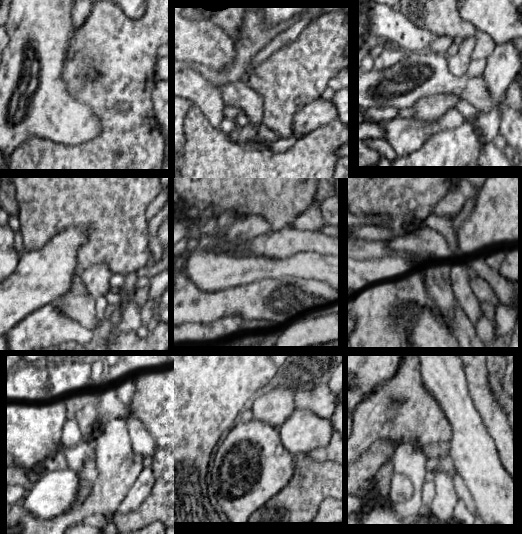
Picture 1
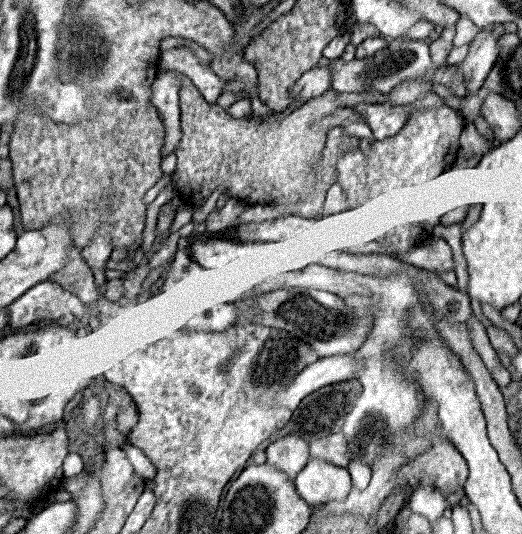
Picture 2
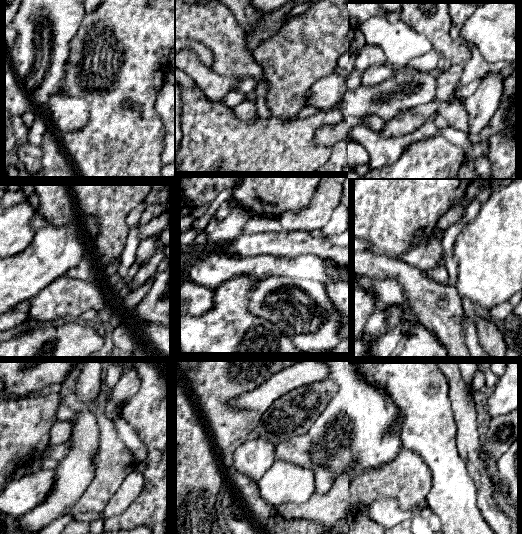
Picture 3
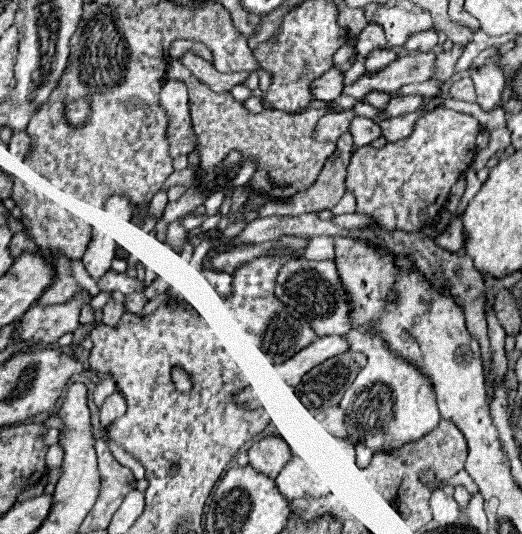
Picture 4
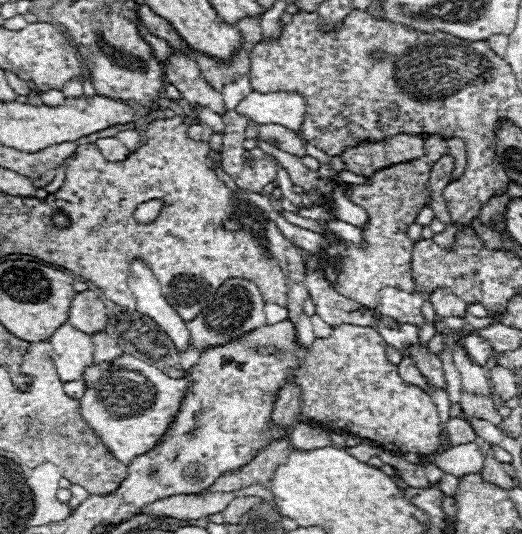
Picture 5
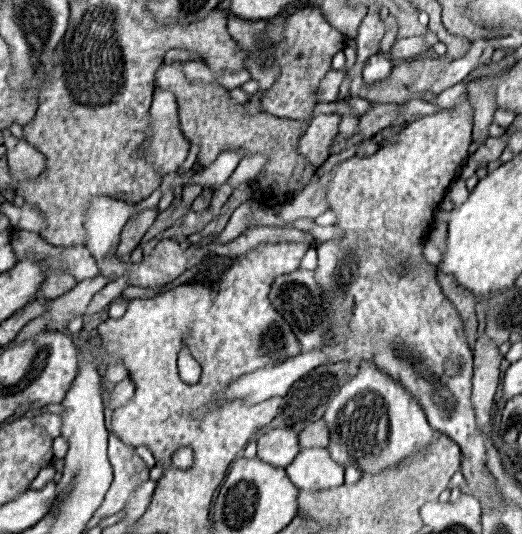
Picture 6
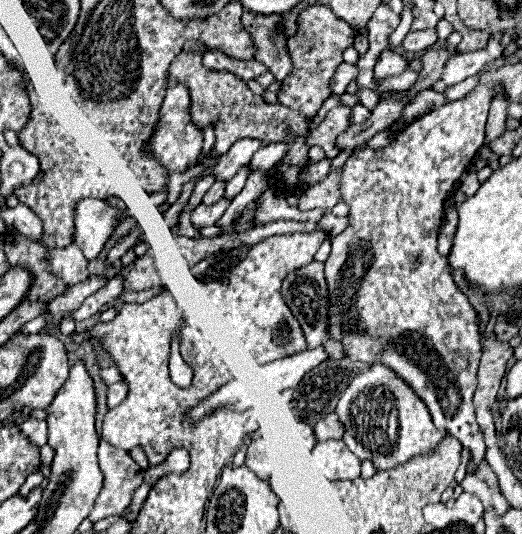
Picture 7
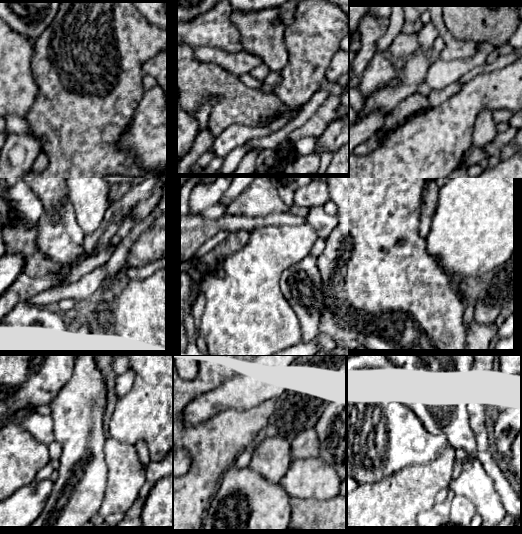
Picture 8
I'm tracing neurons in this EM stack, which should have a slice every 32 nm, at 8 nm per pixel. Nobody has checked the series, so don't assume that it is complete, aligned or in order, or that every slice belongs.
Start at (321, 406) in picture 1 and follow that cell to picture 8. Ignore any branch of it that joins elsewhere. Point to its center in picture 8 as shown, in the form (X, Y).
(306, 444)

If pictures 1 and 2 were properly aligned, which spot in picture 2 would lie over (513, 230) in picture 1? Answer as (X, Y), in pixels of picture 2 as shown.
(519, 238)

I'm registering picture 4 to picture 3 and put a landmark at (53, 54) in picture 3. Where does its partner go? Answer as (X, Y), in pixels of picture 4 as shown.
(58, 52)

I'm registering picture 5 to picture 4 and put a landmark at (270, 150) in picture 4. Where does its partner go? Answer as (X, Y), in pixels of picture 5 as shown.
(366, 250)

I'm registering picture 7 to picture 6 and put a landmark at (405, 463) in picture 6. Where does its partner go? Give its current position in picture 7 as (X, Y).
(411, 460)

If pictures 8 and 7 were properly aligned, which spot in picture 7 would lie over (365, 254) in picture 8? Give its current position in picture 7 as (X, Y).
(385, 267)

